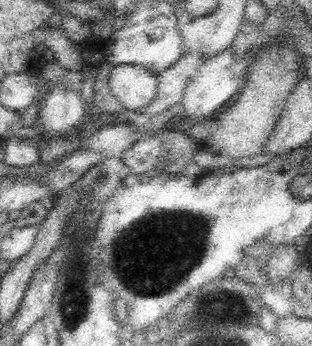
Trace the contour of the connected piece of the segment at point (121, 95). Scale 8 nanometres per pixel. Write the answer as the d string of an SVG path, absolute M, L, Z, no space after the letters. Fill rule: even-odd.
M119 64L114 67L110 75L109 88L111 94L118 100L120 110L138 112L155 100L158 92L158 75L142 65Z

